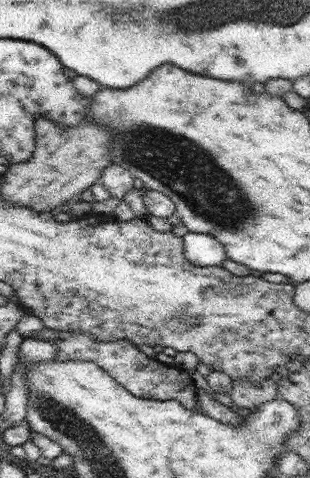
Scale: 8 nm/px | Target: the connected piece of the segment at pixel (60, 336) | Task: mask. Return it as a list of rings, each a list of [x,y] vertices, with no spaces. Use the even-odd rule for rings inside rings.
[[[45,327],[35,332],[32,337],[54,343],[56,361],[93,361],[109,373],[118,384],[137,397],[159,401],[177,400],[187,409],[198,407],[197,387],[186,370],[181,370],[174,365],[165,365],[155,358],[147,356],[128,339],[103,341],[87,332],[58,332]]]

